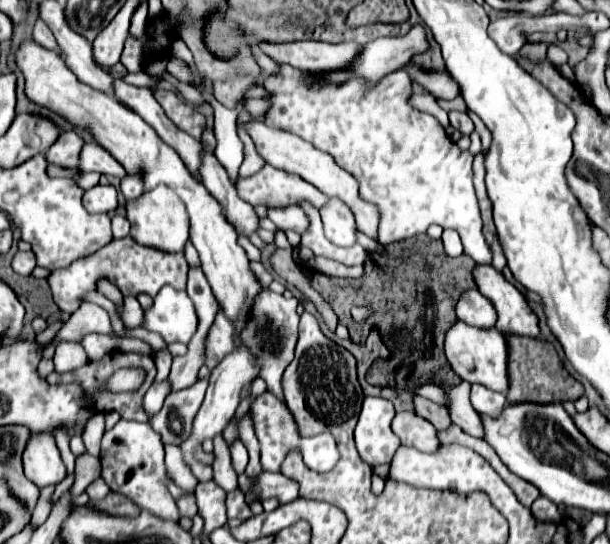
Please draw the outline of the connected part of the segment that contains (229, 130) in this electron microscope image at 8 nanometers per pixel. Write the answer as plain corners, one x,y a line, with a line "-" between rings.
200,90
200,93
215,111
215,137
217,137
215,155
221,161
221,165
227,169
229,177
235,181
239,175
239,167
243,163
243,143
235,129
239,111
227,109
207,91

